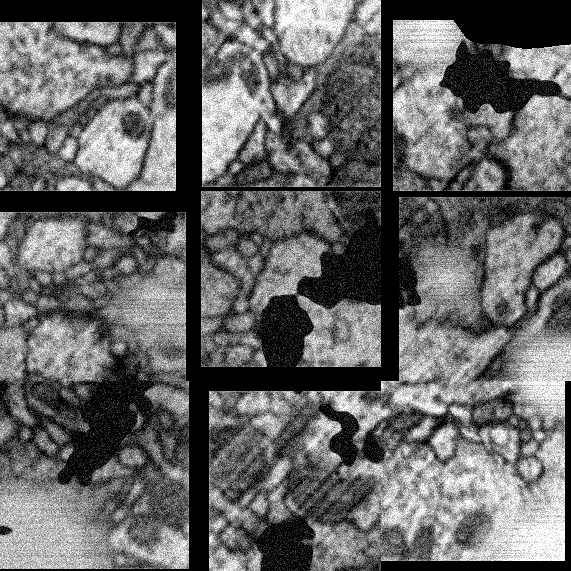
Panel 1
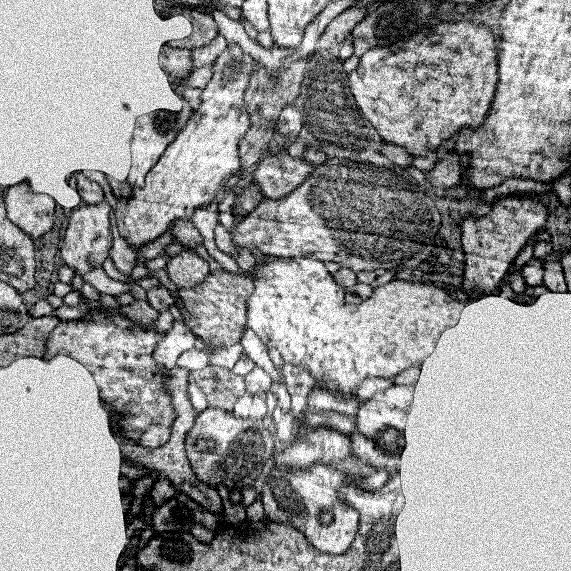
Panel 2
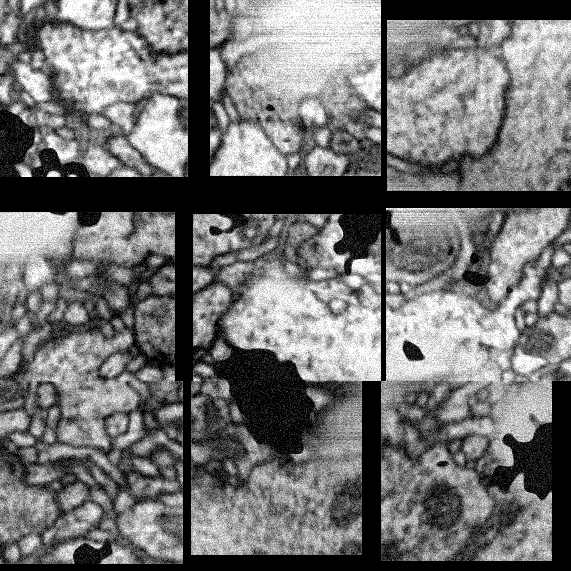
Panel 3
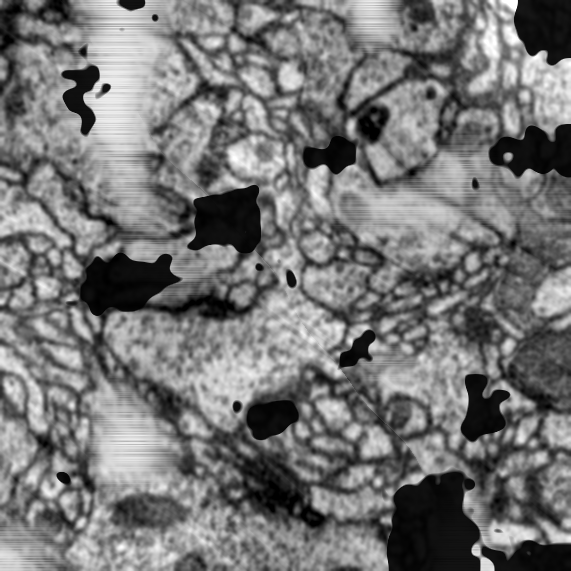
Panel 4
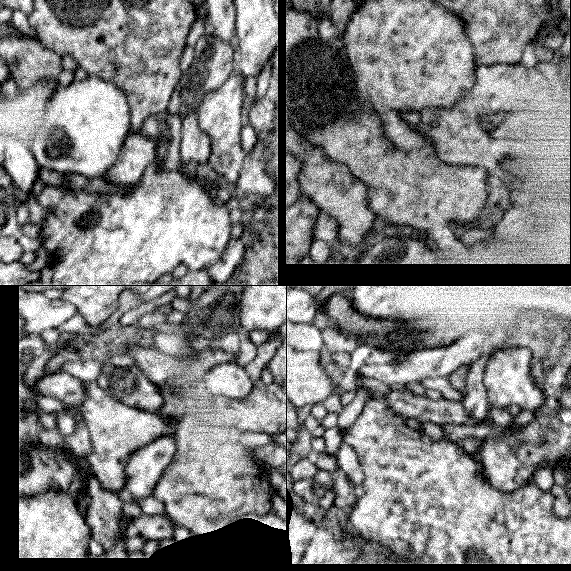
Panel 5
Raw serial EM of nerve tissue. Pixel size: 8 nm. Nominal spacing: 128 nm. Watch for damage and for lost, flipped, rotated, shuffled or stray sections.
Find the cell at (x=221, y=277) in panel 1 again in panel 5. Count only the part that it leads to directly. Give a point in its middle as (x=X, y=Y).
(x=7, y=277)

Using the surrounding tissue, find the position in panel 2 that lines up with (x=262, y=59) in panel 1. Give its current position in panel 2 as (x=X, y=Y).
(x=255, y=52)

